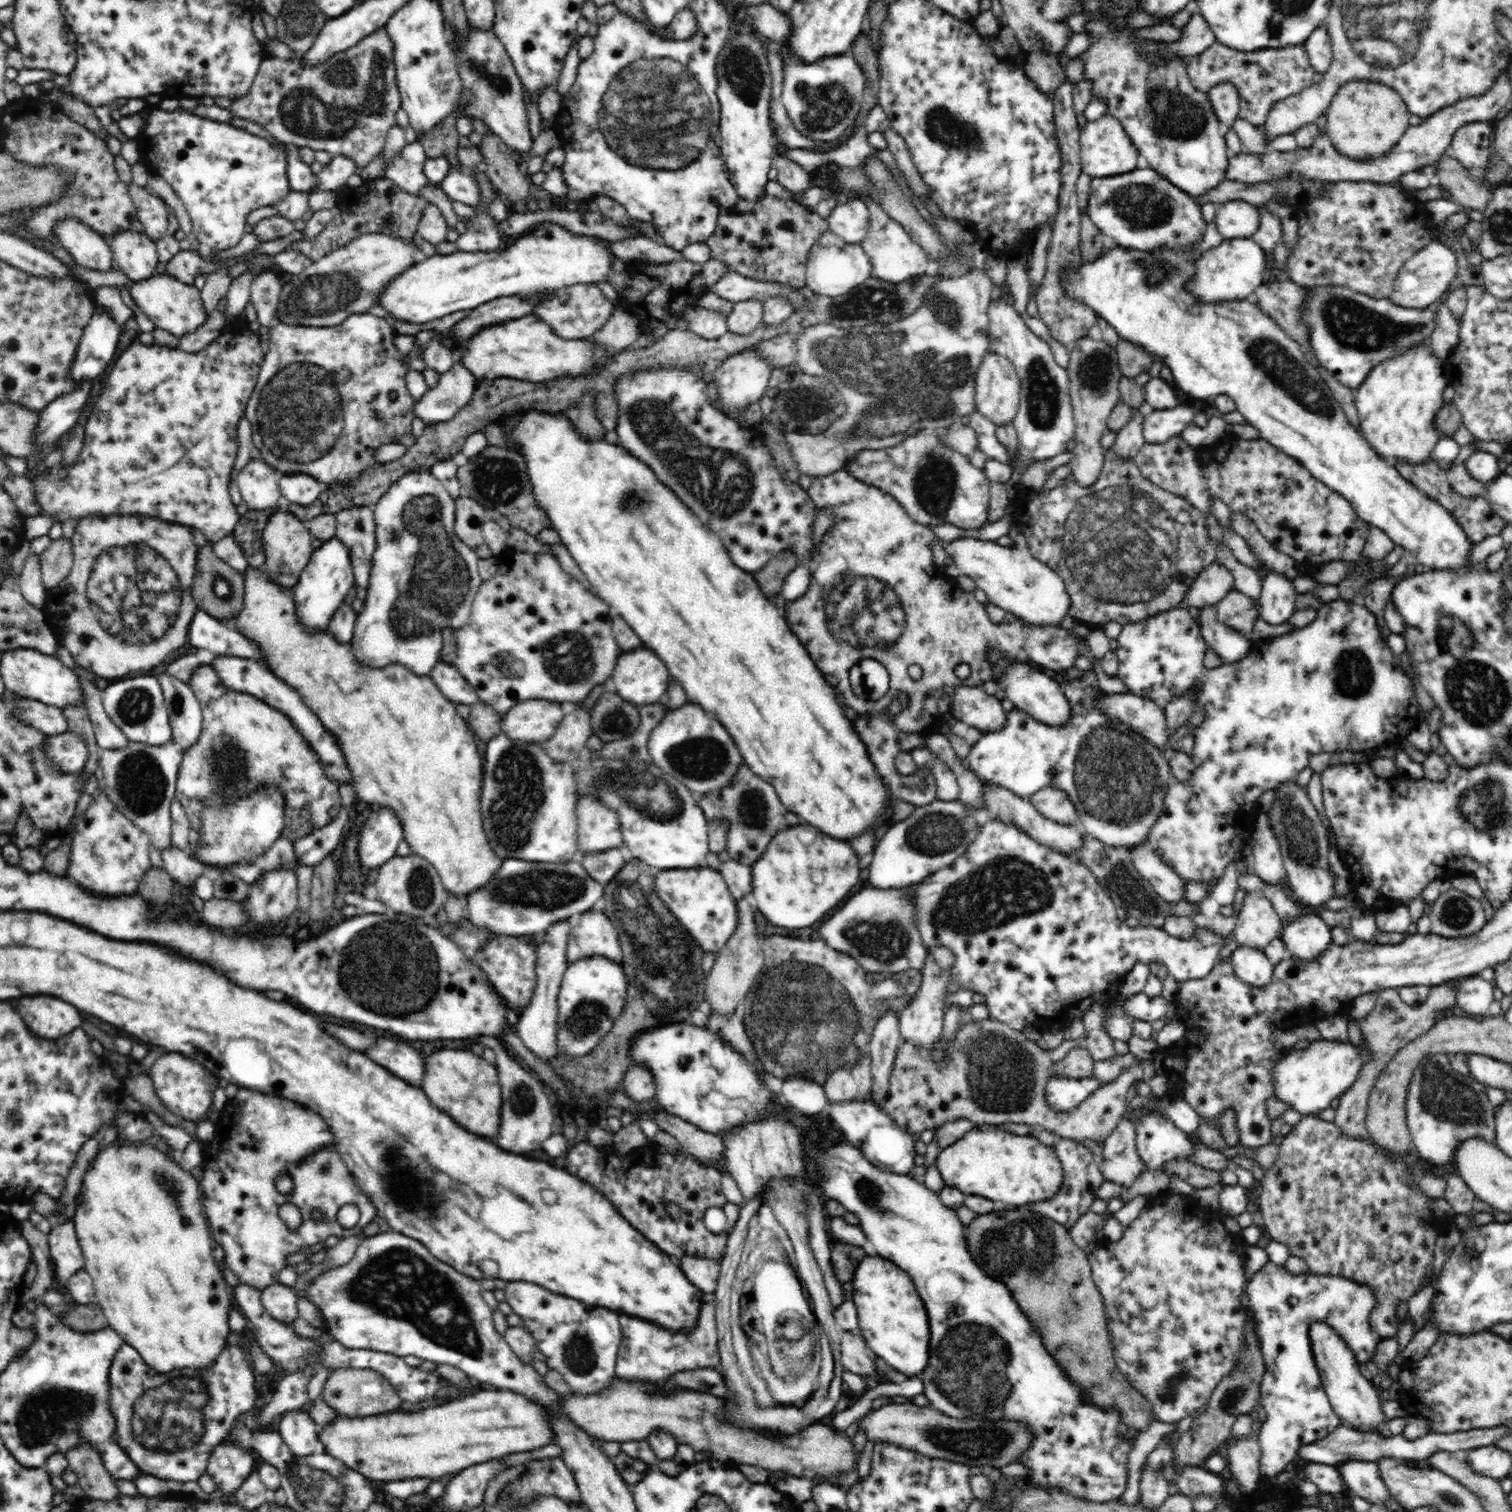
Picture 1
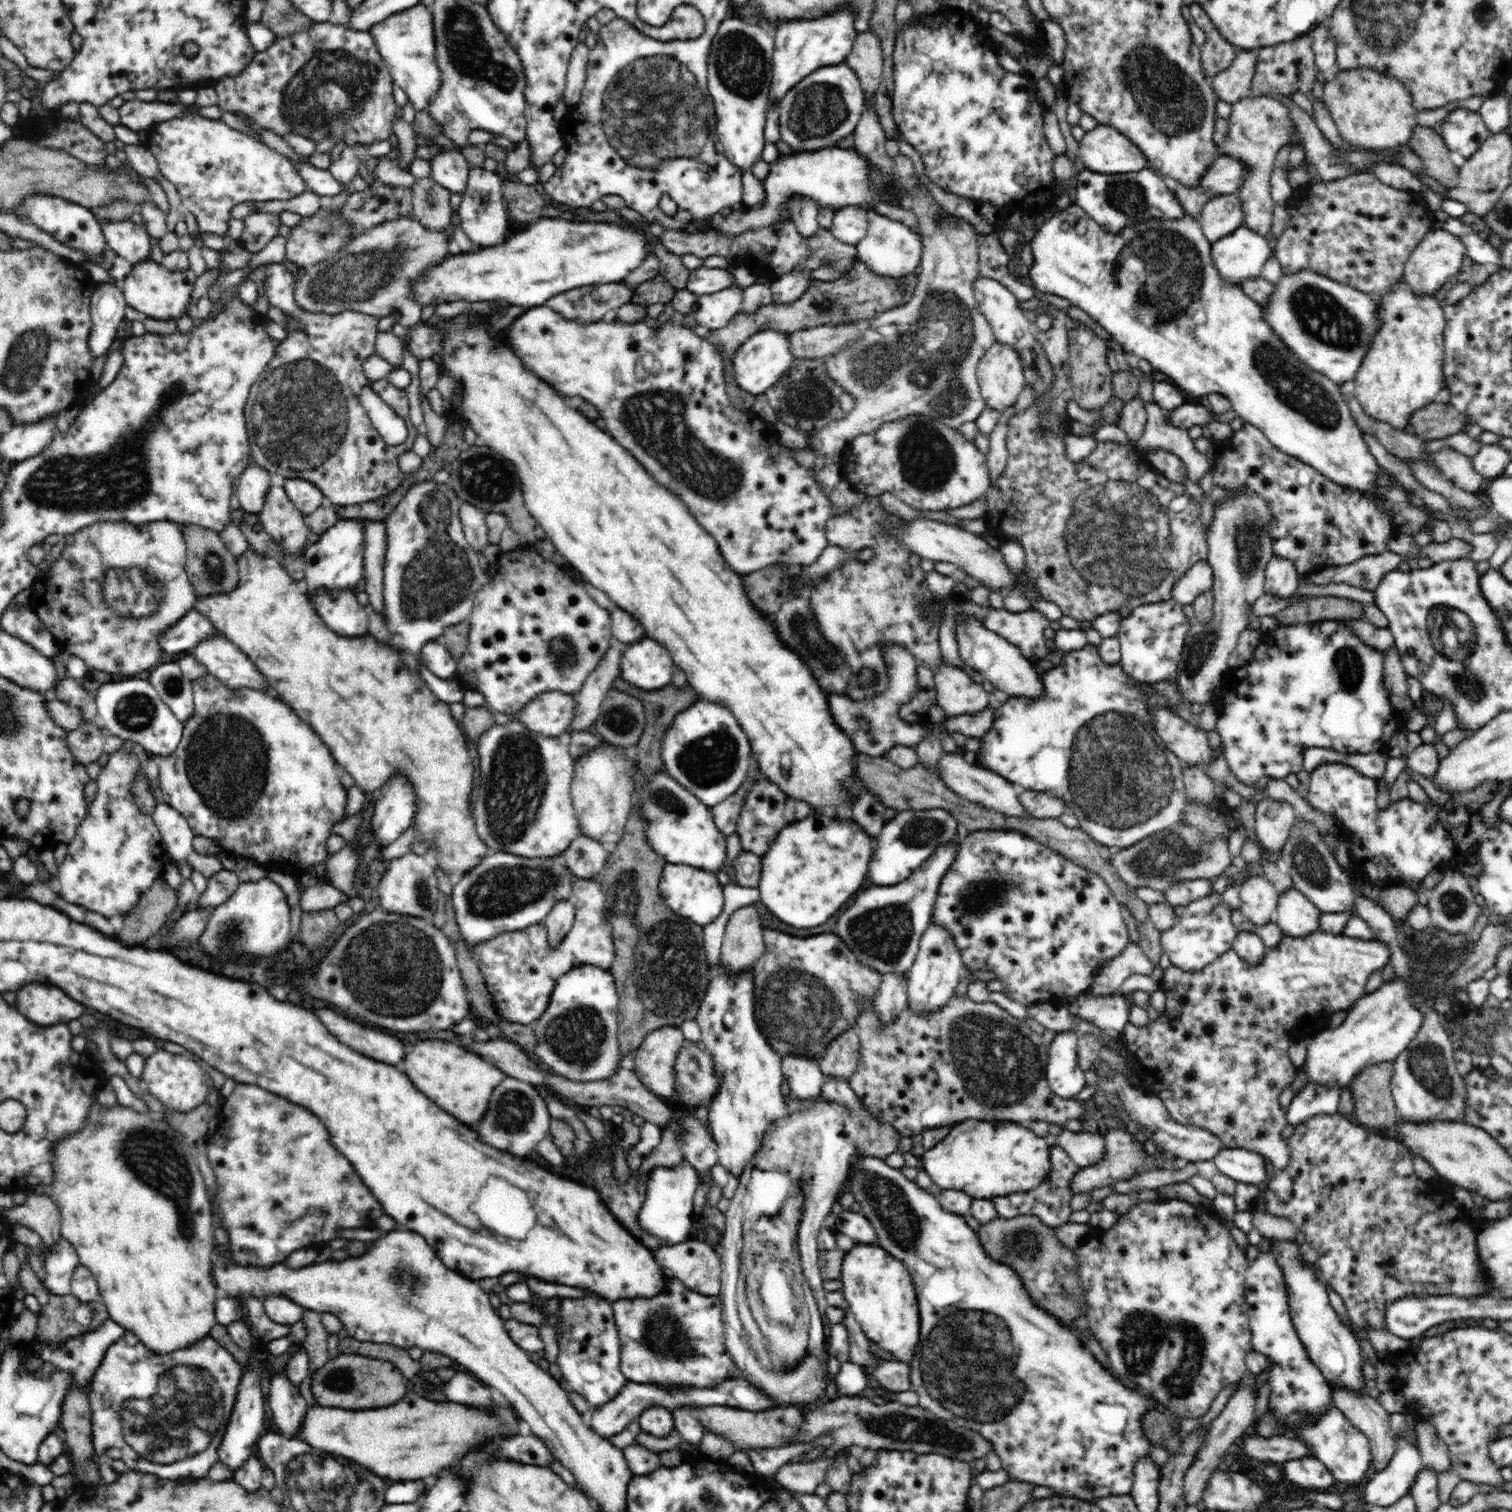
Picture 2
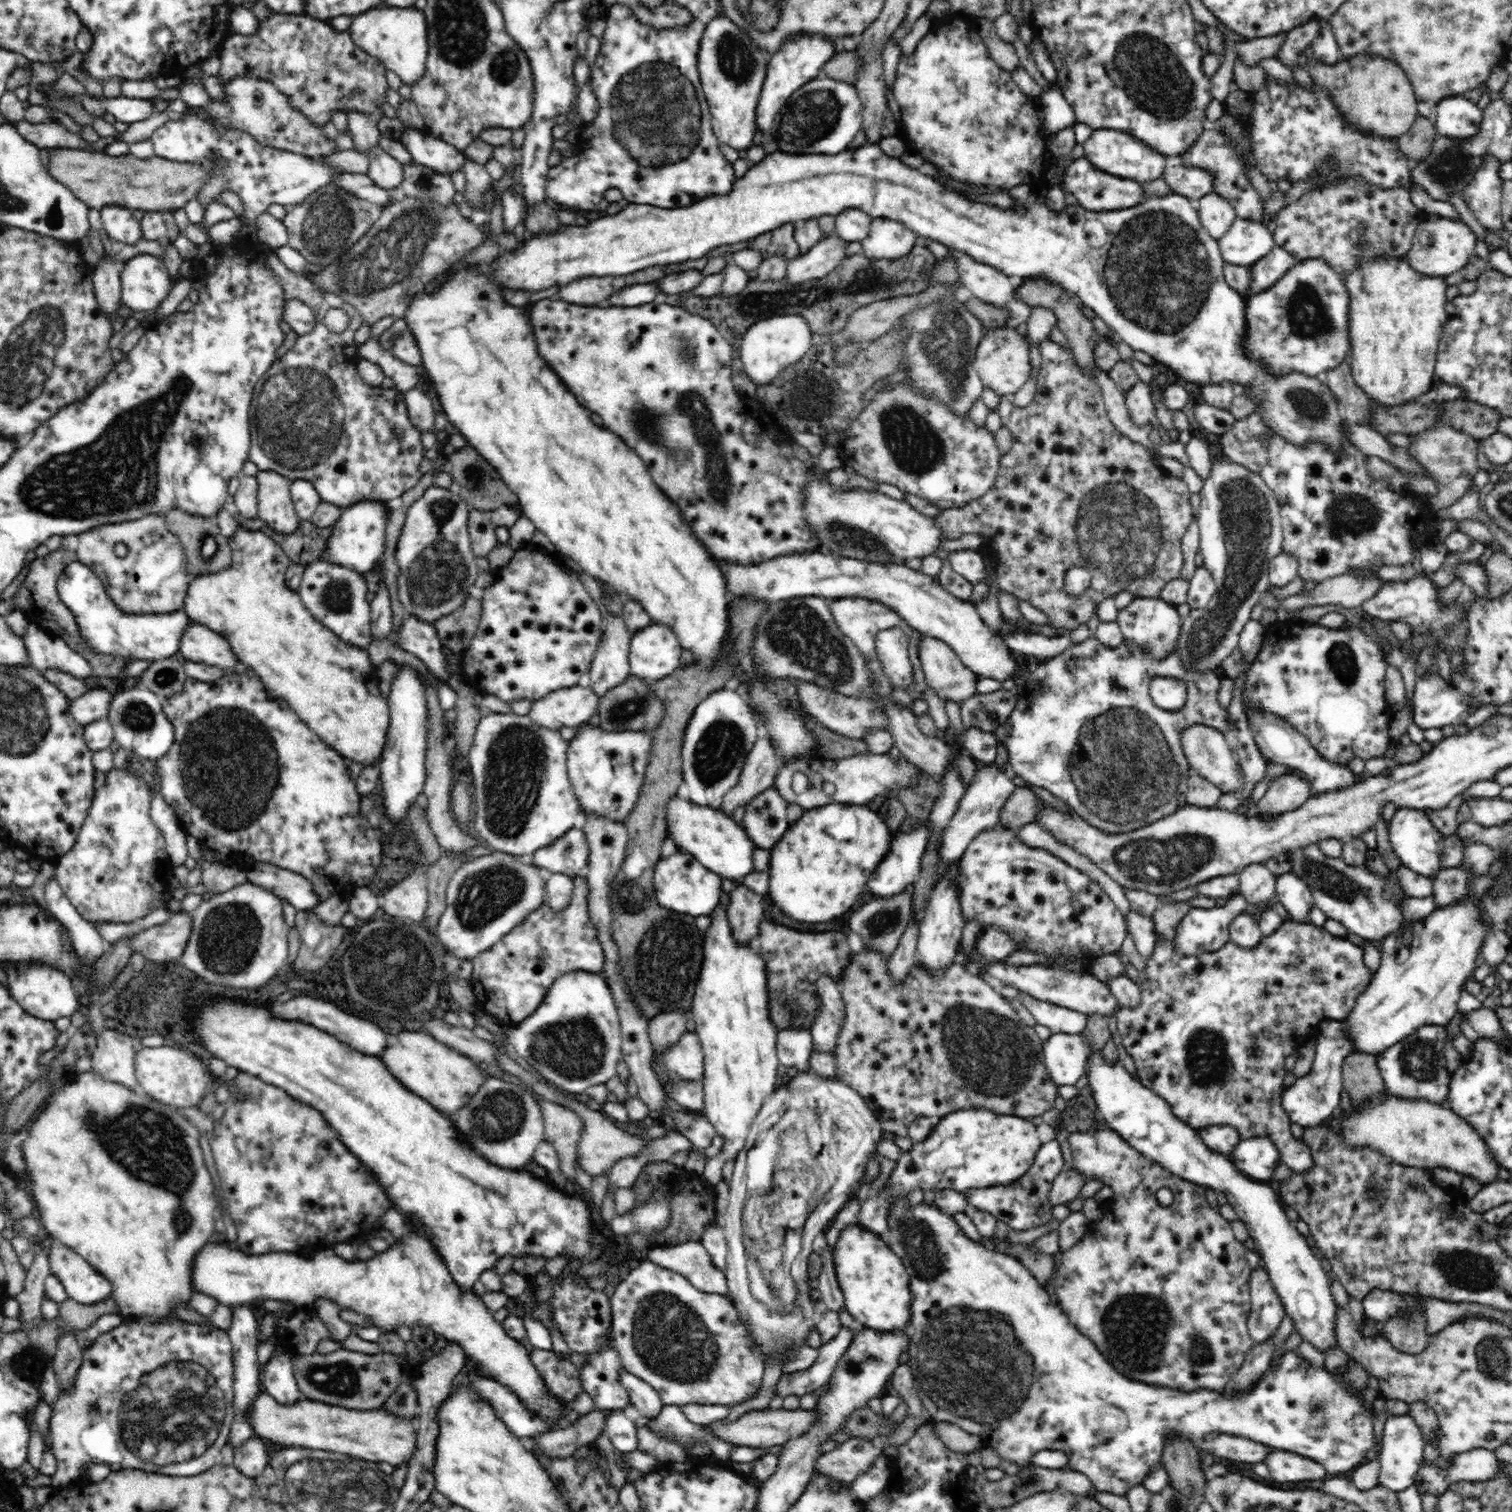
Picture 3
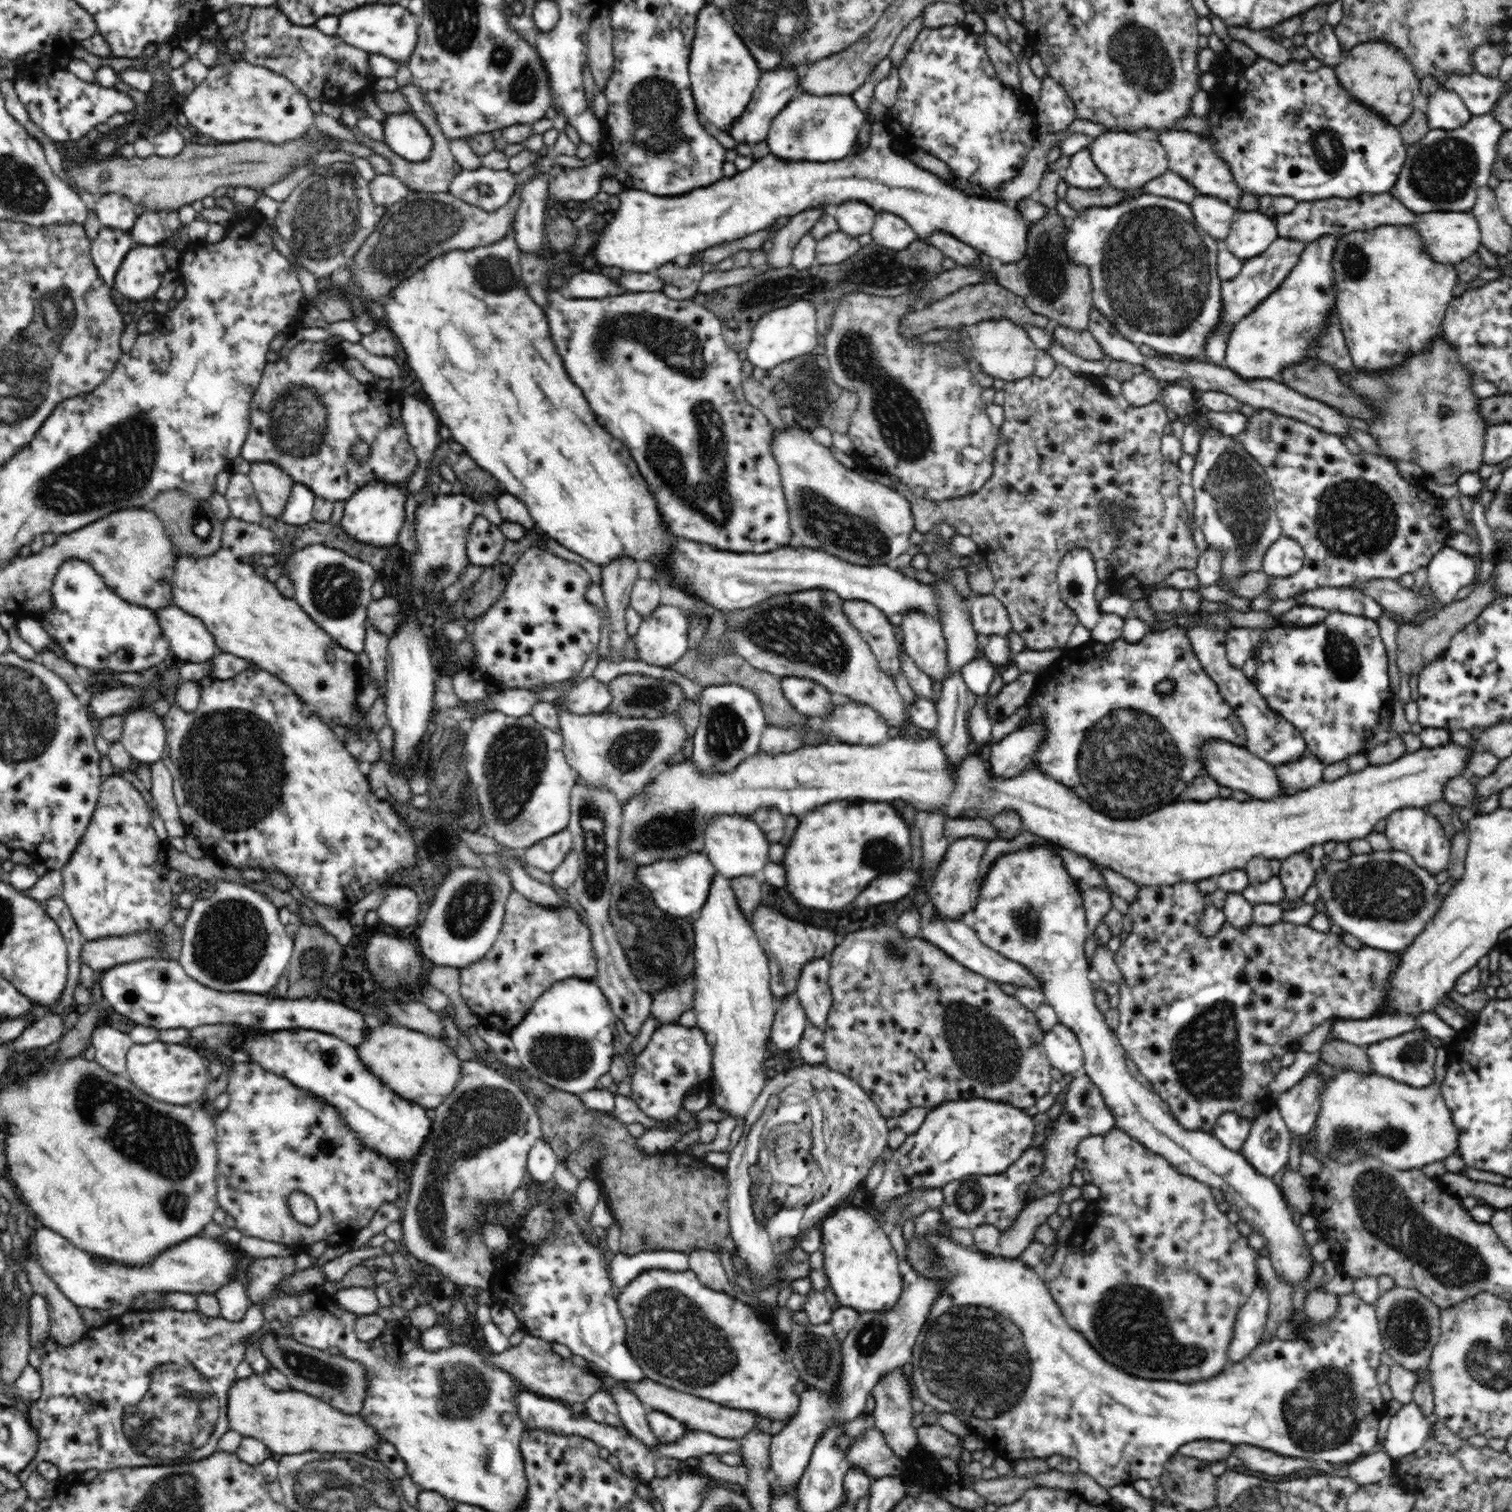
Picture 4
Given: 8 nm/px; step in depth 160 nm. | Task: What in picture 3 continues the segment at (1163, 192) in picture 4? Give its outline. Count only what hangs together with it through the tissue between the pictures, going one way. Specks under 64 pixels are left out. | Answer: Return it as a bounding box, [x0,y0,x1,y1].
[1162,165,1214,202]

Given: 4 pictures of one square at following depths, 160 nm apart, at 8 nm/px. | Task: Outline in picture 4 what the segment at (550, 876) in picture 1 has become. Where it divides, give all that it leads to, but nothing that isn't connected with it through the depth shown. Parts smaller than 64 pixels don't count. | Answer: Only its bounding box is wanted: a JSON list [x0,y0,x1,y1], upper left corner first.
[419,867,513,970]

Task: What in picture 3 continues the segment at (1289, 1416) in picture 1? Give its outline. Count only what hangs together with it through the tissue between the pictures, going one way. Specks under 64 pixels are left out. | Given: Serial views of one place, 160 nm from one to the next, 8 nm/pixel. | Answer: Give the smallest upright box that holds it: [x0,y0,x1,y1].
[1246,1265,1285,1344]

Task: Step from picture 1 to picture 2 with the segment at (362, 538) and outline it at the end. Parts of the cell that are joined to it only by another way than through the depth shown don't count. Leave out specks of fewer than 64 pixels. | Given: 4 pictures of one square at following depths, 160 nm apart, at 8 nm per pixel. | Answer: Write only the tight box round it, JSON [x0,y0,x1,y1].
[362,520,387,616]

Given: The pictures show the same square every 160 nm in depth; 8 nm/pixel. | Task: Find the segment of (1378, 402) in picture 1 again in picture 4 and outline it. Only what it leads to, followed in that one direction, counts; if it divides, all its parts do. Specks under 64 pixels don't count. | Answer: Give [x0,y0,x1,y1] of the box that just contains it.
[1331,224,1460,372]

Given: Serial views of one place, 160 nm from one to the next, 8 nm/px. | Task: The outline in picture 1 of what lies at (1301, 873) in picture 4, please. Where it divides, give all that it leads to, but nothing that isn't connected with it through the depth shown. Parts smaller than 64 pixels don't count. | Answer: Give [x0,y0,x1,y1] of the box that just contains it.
[1280,914,1333,962]

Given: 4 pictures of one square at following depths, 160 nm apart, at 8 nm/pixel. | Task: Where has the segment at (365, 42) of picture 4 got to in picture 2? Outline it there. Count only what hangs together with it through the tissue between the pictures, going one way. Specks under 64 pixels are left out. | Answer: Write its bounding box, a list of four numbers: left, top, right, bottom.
[369,4,442,112]

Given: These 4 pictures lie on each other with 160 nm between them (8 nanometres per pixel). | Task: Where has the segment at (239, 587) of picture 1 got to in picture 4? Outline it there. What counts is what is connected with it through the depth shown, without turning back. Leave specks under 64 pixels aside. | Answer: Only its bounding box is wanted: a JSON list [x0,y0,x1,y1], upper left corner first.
[152,490,223,556]

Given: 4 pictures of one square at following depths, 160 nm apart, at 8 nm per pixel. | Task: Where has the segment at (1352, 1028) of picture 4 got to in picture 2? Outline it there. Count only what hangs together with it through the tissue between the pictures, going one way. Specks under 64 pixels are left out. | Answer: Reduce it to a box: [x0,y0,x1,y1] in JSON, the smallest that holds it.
[1286,1082,1344,1126]

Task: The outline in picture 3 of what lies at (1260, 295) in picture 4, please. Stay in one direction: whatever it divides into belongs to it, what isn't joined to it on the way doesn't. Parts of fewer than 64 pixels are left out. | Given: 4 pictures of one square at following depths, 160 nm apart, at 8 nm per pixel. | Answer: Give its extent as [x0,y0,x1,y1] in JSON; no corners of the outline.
[1250,245,1300,297]

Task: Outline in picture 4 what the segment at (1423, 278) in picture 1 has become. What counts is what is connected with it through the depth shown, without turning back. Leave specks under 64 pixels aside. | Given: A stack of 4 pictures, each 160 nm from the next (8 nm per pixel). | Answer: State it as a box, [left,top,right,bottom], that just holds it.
[1413,211,1481,264]

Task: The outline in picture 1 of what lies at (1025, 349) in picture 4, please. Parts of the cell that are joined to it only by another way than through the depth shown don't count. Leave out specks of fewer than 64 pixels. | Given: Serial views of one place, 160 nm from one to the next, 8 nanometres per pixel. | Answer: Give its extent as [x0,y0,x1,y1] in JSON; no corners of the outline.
[975,352,1021,426]

